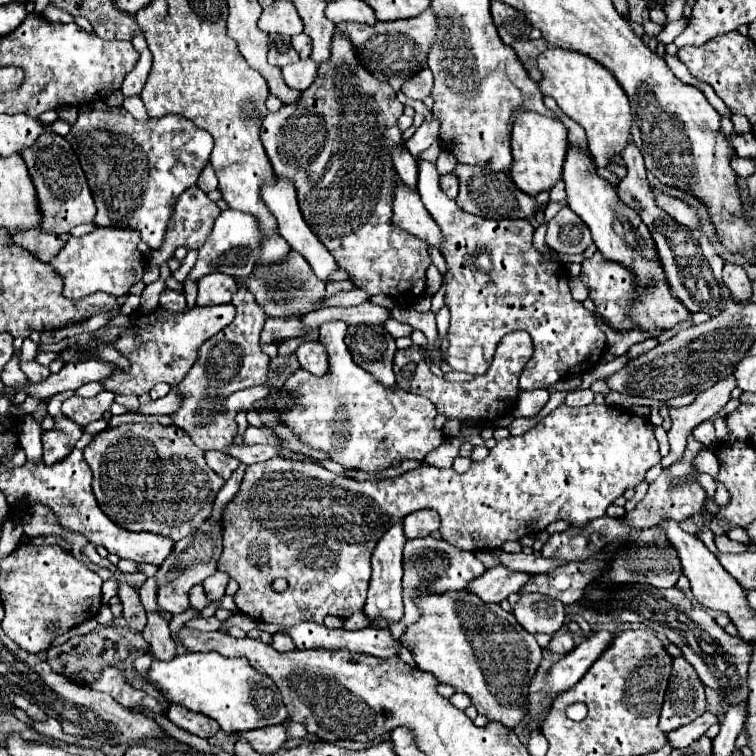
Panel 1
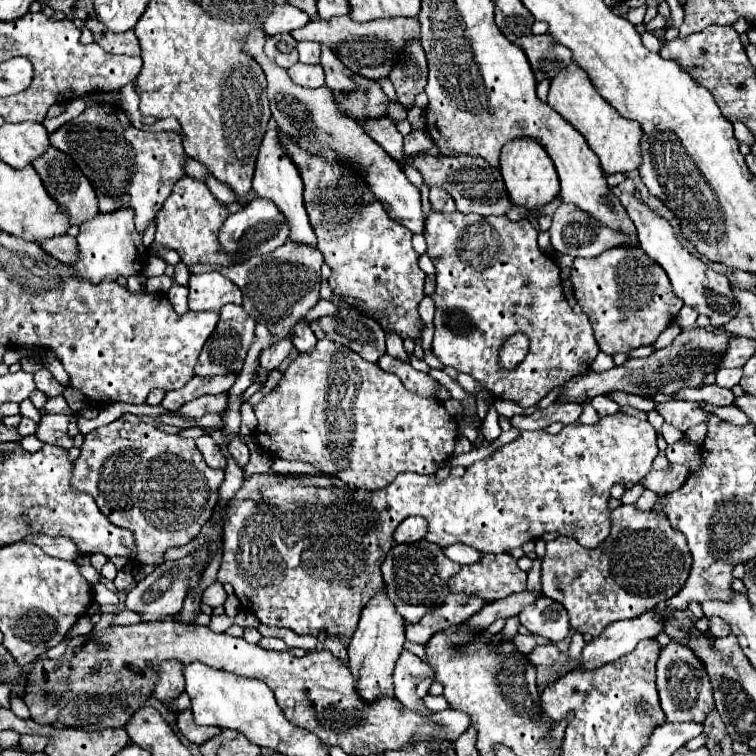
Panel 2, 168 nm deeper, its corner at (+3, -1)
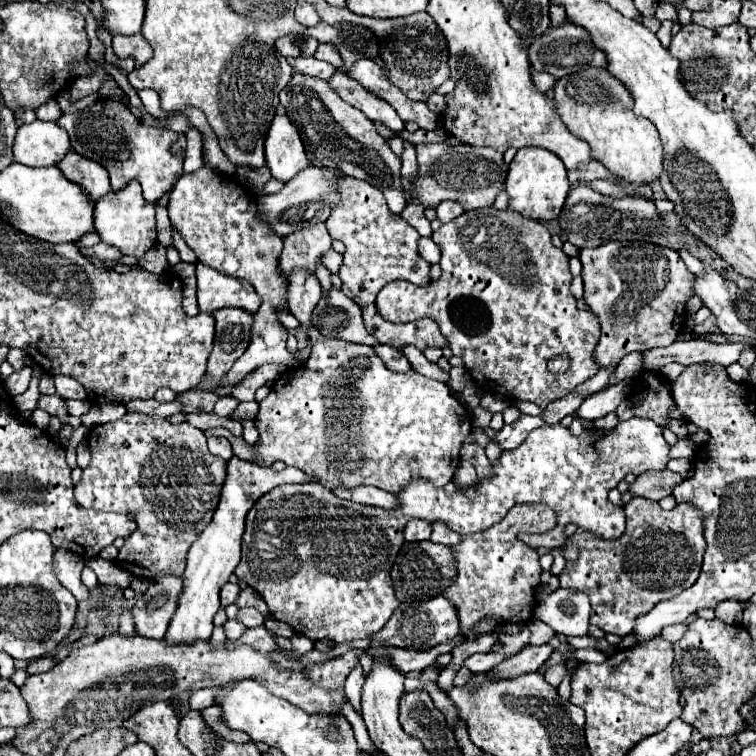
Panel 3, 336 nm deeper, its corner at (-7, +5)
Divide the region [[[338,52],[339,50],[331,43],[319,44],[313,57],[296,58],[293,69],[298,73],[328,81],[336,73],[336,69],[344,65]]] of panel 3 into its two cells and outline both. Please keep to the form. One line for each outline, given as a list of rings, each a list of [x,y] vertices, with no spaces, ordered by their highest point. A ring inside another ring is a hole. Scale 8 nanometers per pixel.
[[[322,43],[317,46],[315,54],[313,54],[313,58],[328,62],[328,64],[331,64],[334,68],[339,69],[343,67],[344,61],[338,52],[339,50],[331,43]]]
[[[301,56],[294,60],[293,69],[298,73],[328,81],[337,68],[317,58]]]

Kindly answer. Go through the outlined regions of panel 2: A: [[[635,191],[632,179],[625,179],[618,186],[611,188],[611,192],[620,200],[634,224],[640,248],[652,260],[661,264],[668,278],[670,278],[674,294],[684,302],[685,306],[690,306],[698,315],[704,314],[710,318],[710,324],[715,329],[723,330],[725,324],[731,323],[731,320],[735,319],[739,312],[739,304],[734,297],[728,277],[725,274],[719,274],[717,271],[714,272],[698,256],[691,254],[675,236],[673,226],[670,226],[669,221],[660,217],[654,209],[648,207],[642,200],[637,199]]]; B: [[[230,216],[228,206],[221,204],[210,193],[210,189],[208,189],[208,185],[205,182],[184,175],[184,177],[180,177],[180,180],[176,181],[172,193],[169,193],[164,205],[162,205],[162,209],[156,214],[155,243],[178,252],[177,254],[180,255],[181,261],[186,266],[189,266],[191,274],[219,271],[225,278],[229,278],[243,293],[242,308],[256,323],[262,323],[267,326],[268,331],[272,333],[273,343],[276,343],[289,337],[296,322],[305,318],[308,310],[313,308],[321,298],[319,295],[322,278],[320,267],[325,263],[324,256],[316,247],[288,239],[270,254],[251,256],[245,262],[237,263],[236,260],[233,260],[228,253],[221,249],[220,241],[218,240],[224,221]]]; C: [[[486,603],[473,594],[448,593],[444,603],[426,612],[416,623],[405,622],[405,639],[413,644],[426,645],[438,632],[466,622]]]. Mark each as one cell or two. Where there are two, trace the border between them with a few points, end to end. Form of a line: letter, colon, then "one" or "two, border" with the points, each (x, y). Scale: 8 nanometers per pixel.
A: one
B: two, border (237, 264), (224, 267), (218, 264), (206, 263), (194, 264), (189, 267)
C: one

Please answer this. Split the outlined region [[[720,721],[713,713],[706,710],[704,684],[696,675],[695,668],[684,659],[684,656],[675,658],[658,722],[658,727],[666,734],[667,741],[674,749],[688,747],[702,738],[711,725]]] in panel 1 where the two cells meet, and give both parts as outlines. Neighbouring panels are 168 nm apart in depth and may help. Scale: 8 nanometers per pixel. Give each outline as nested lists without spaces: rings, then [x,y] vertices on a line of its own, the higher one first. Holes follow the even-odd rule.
[[[684,656],[673,661],[658,727],[664,734],[679,730],[706,711],[704,684]]]
[[[706,710],[703,715],[697,717],[691,723],[679,727],[679,730],[671,731],[671,734],[666,734],[667,741],[671,743],[674,749],[688,747],[697,739],[702,738],[702,735],[707,732],[711,725],[720,721],[713,713]]]

